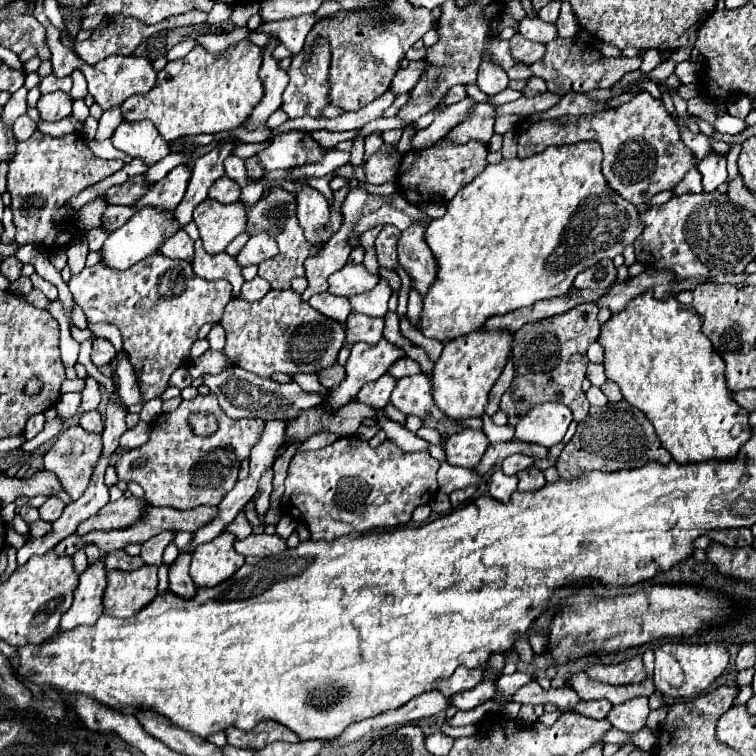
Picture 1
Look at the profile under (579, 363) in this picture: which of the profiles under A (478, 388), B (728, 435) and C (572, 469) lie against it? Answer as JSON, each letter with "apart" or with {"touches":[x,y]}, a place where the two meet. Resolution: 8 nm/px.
{"A":{"touches":[511,345]},"B":{"touches":[599,332]},"C":{"touches":[586,416]}}

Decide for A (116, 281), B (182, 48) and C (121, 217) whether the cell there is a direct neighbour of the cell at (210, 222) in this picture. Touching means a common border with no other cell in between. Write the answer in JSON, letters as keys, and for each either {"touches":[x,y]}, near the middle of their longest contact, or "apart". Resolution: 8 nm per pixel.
{"A":"apart","B":"apart","C":"apart"}

